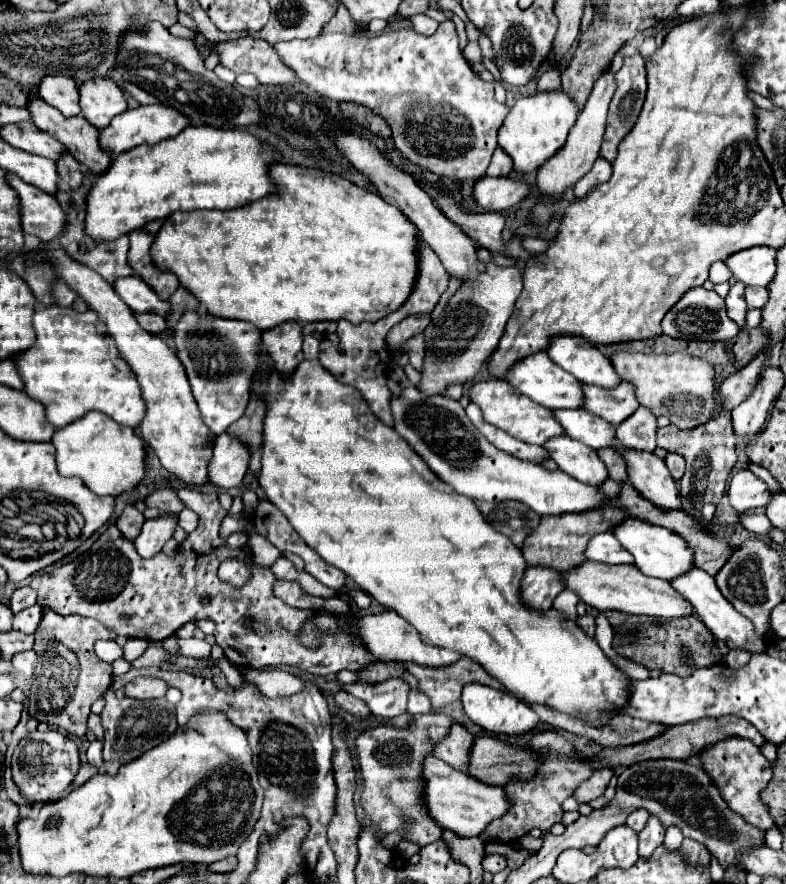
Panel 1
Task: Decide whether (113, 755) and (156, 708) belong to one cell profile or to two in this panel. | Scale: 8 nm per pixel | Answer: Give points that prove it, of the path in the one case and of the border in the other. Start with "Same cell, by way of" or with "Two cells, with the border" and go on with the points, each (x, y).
Same cell, by way of (131, 739)

